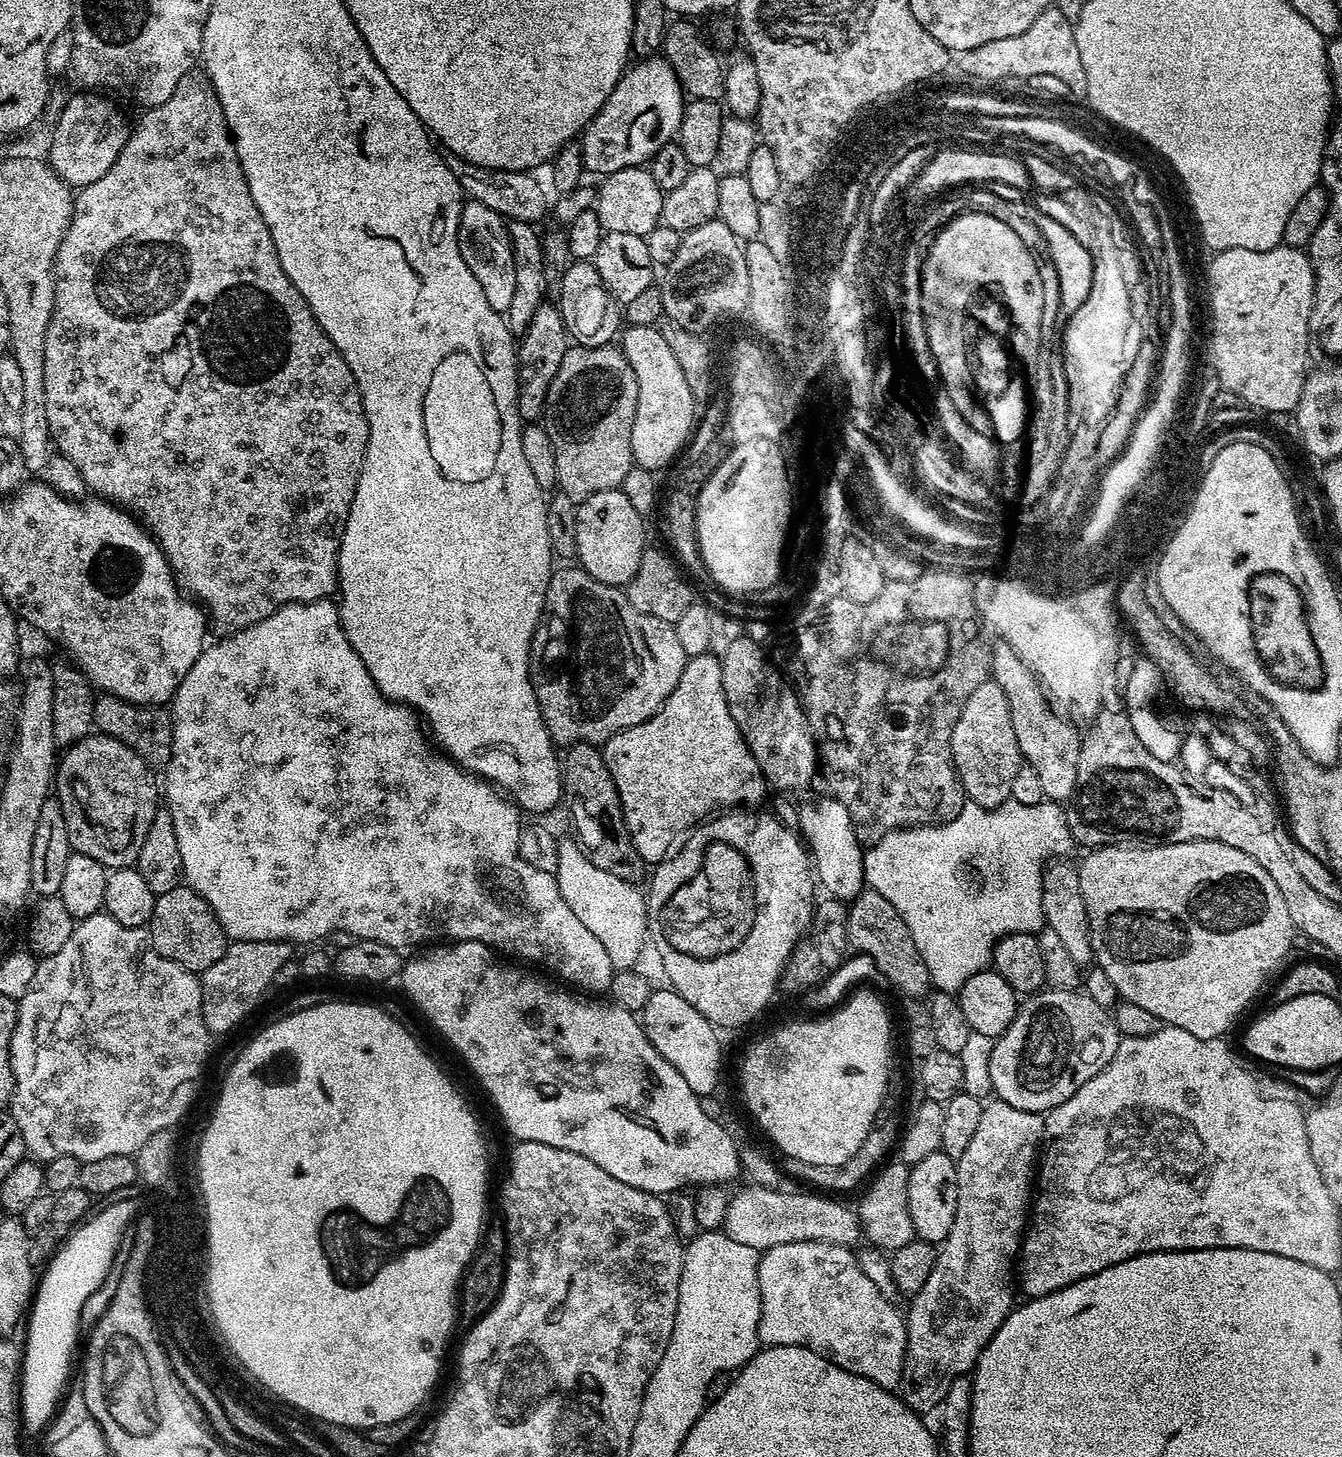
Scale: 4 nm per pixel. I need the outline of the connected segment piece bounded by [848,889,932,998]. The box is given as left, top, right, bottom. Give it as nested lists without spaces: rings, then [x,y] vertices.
[[[867,889],[856,897],[848,911],[848,937],[855,951],[871,957],[887,983],[894,985],[908,998],[920,998],[931,989],[931,976],[918,954],[913,935],[893,904],[877,891]]]

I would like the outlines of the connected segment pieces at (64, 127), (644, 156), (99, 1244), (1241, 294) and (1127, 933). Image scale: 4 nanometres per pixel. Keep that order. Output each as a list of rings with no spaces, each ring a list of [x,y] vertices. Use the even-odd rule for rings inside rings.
[[[81,92],[72,97],[64,106],[60,117],[56,120],[56,129],[52,132],[52,145],[48,148],[46,159],[51,164],[52,169],[59,174],[70,186],[81,188],[90,182],[97,181],[106,174],[106,170],[117,160],[121,153],[122,146],[128,140],[130,131],[129,124],[126,124],[125,118],[121,112],[113,105],[115,104],[107,97],[92,93]]]
[[[644,58],[636,63],[633,63],[621,76],[620,81],[614,86],[610,98],[606,98],[606,102],[600,107],[596,117],[584,127],[583,133],[579,137],[578,141],[583,152],[583,167],[589,173],[592,171],[607,174],[647,165],[652,155],[662,145],[669,143],[680,131],[686,93],[680,86],[676,71],[668,65],[667,59],[664,58]]]
[[[124,1198],[105,1203],[108,1205],[100,1213],[97,1211],[89,1215],[83,1223],[73,1227],[43,1269],[44,1276],[42,1272],[39,1277],[30,1305],[30,1315],[26,1320],[28,1345],[22,1348],[22,1391],[19,1393],[18,1403],[25,1435],[43,1433],[56,1415],[62,1393],[69,1383],[68,1367],[72,1364],[76,1335],[82,1332],[82,1306],[102,1286],[123,1235],[133,1227],[134,1217],[138,1212],[137,1201],[120,1199]]]
[[[1277,246],[1266,250],[1265,252],[1259,252],[1258,250],[1226,250],[1225,255],[1219,255],[1210,260],[1207,265],[1208,268],[1208,304],[1212,307],[1212,357],[1210,357],[1210,363],[1217,368],[1218,378],[1220,379],[1221,385],[1225,389],[1233,391],[1241,401],[1249,409],[1255,410],[1255,408],[1261,408],[1264,412],[1288,412],[1291,413],[1298,406],[1300,401],[1300,395],[1304,389],[1304,378],[1306,373],[1309,371],[1310,365],[1308,365],[1308,340],[1310,344],[1310,329],[1308,323],[1310,322],[1310,314],[1312,313],[1312,302],[1316,298],[1316,275],[1312,272],[1312,262],[1308,259],[1307,255],[1301,249],[1293,248],[1291,246]]]
[[[1187,840],[1170,844],[1167,842],[1153,843],[1153,848],[1131,848],[1128,844],[1113,842],[1097,847],[1084,861],[1079,861],[1080,885],[1082,886],[1082,902],[1086,902],[1086,914],[1090,922],[1092,931],[1092,951],[1094,953],[1095,963],[1106,972],[1106,975],[1117,988],[1119,995],[1124,1000],[1134,1002],[1142,1006],[1142,1010],[1150,1010],[1165,1025],[1173,1028],[1181,1028],[1194,1038],[1203,1040],[1219,1040],[1232,1028],[1232,1023],[1244,1012],[1244,1007],[1259,994],[1260,989],[1265,985],[1263,981],[1264,972],[1280,959],[1280,953],[1287,948],[1290,952],[1294,948],[1294,929],[1290,910],[1286,910],[1286,898],[1282,898],[1282,890],[1250,858],[1250,854],[1242,854],[1229,844],[1223,844],[1217,840]]]

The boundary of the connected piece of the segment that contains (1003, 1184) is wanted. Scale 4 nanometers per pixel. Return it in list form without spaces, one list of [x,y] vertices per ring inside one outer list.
[[[996,1098],[984,1104],[982,1119],[978,1121],[978,1131],[974,1133],[974,1138],[970,1138],[970,1146],[966,1146],[966,1154],[962,1154],[956,1161],[956,1173],[958,1174],[958,1202],[956,1203],[956,1213],[954,1214],[954,1226],[950,1226],[950,1234],[939,1245],[936,1261],[933,1269],[930,1270],[929,1278],[925,1285],[911,1297],[908,1312],[906,1308],[906,1326],[914,1328],[928,1328],[930,1318],[932,1326],[936,1328],[936,1398],[943,1401],[948,1396],[948,1387],[955,1382],[956,1376],[967,1377],[975,1369],[976,1363],[980,1361],[980,1352],[988,1345],[990,1338],[998,1329],[1004,1325],[1004,1320],[1014,1307],[1012,1301],[1012,1288],[1014,1292],[1014,1257],[1020,1251],[1022,1237],[1026,1231],[1026,1217],[1030,1212],[1030,1189],[1034,1184],[1034,1169],[1038,1164],[1038,1149],[1042,1144],[1042,1137],[1045,1135],[1045,1117],[1038,1112],[1027,1112],[1018,1110],[1018,1106],[1010,1106],[1006,1101]]]

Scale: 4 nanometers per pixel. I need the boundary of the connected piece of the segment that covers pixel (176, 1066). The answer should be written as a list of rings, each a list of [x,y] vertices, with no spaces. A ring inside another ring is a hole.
[[[103,910],[96,912],[93,916],[87,916],[85,920],[79,921],[79,923],[73,927],[72,933],[66,940],[66,944],[62,946],[56,954],[50,954],[49,957],[41,959],[39,963],[37,963],[34,980],[30,982],[26,994],[21,996],[18,1001],[16,1025],[14,1026],[14,1034],[10,1038],[10,1050],[8,1051],[10,1070],[12,1071],[12,1102],[10,1111],[14,1122],[18,1122],[18,1130],[24,1139],[25,1149],[40,1162],[47,1162],[59,1156],[78,1158],[81,1162],[85,1160],[97,1160],[98,1158],[110,1158],[114,1154],[135,1157],[136,1151],[140,1149],[142,1142],[146,1142],[146,1138],[150,1138],[150,1134],[158,1134],[159,1132],[167,1132],[175,1129],[177,1127],[175,1124],[187,1114],[188,1107],[195,1102],[196,1091],[200,1088],[200,1079],[204,1076],[204,1067],[208,1064],[208,1039],[210,1039],[210,1033],[208,1027],[204,1025],[204,1019],[202,1018],[200,976],[195,972],[186,971],[182,966],[178,966],[174,962],[170,962],[166,958],[162,958],[158,955],[158,953],[152,949],[148,933],[144,928],[127,928],[126,926],[122,926],[122,922],[114,922],[114,918],[110,918],[107,912]]]

